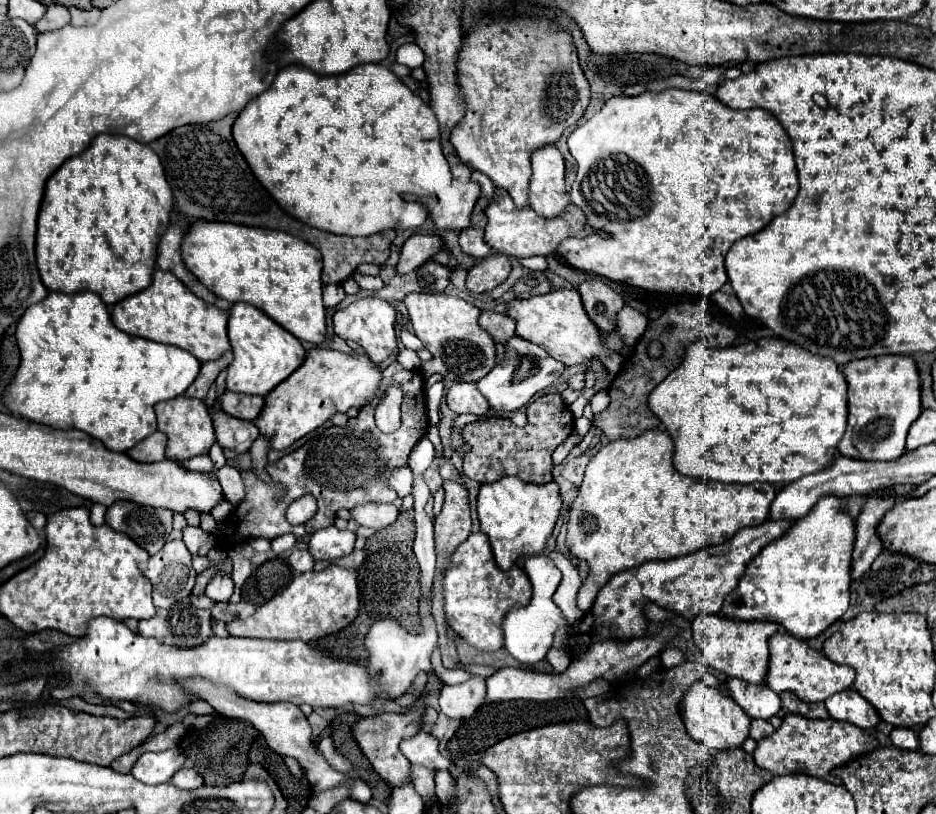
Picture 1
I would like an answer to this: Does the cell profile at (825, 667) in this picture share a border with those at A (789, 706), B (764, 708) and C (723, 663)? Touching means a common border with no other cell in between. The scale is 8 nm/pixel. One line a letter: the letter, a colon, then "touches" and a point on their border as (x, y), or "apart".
A: touches (796, 695)
B: touches (771, 689)
C: touches (768, 654)

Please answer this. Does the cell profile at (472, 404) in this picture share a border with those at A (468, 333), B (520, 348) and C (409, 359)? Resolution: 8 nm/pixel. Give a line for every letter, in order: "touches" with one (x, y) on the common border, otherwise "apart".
A: touches (464, 381)
B: touches (483, 396)
C: apart

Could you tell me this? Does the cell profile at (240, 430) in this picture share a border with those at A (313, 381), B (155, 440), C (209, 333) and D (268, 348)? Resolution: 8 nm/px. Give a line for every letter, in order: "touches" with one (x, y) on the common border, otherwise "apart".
A: touches (257, 428)
B: apart
C: apart
D: apart

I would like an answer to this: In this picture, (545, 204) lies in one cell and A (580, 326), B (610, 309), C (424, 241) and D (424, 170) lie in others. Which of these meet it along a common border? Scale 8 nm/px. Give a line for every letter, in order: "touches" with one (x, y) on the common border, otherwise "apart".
A: apart
B: apart
C: apart
D: apart

